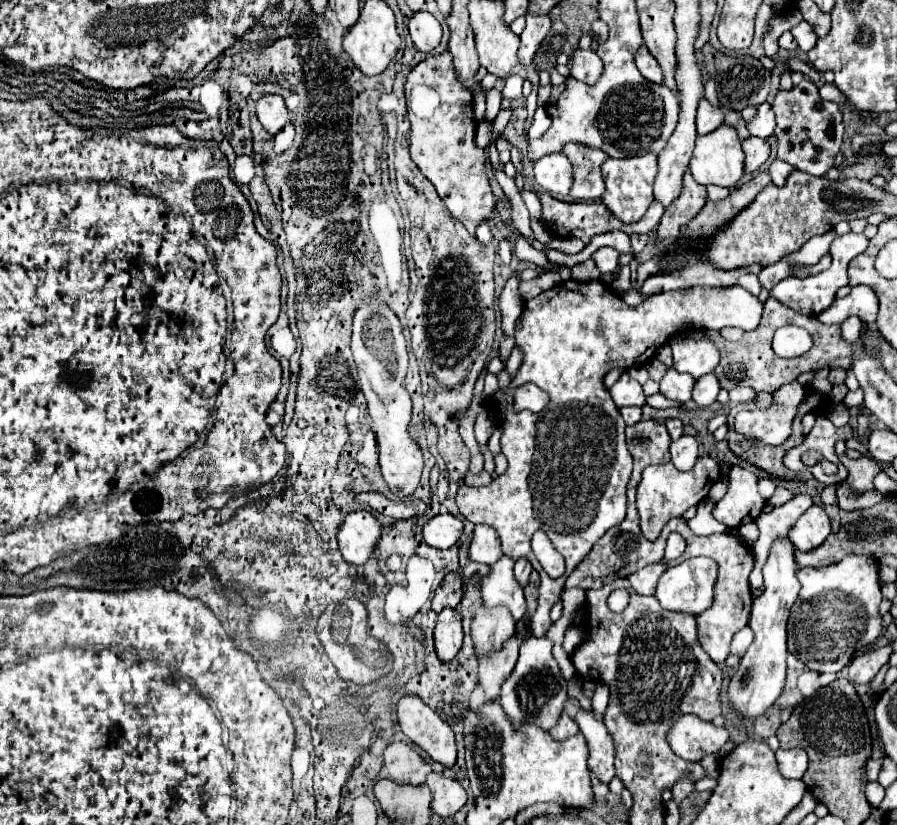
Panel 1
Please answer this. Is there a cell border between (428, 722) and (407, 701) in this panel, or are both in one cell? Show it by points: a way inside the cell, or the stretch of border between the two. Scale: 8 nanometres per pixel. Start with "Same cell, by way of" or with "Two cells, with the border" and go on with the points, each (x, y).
Same cell, by way of (416, 715)

